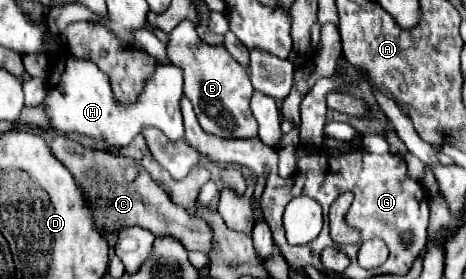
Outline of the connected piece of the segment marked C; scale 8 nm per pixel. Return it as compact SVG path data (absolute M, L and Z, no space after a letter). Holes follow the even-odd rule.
M54 137L52 141L52 153L66 165L66 169L76 177L76 181L82 185L86 199L90 205L94 205L96 211L96 219L102 227L110 229L110 231L118 231L120 225L122 227L130 227L130 225L142 225L144 229L150 229L154 235L162 237L162 235L172 235L178 241L182 241L182 245L188 251L202 251L204 255L210 255L214 249L214 233L212 227L198 215L188 213L184 207L172 203L168 199L168 195L152 181L152 177L148 175L146 169L140 167L140 163L136 163L134 159L128 157L114 157L106 151L98 151L92 147L86 147L82 143L76 143L68 137ZM128 165L138 167L140 175L134 183L128 183L124 179L124 169Z

